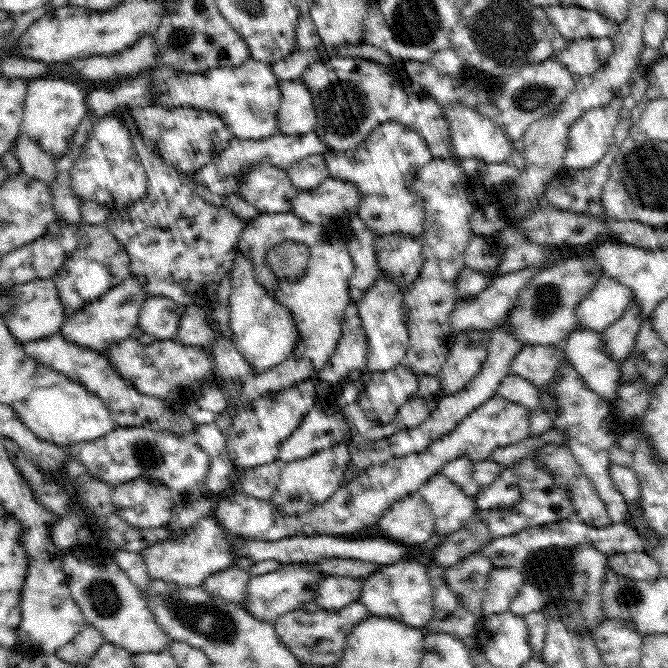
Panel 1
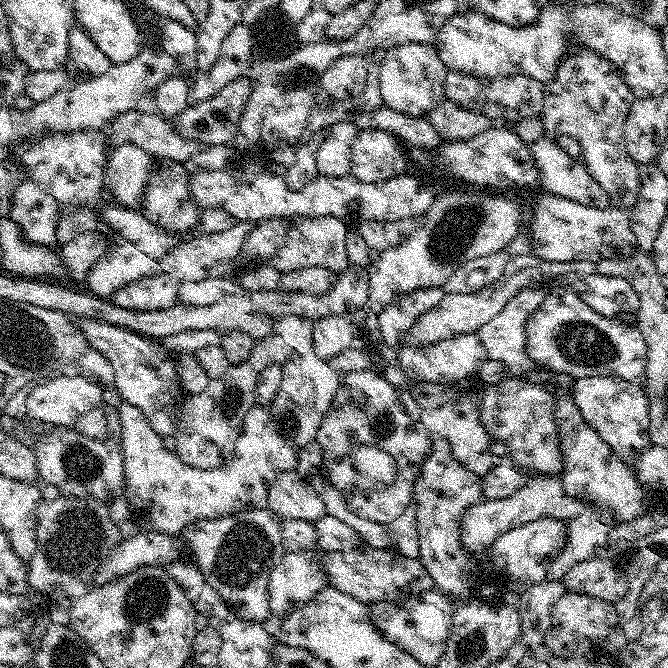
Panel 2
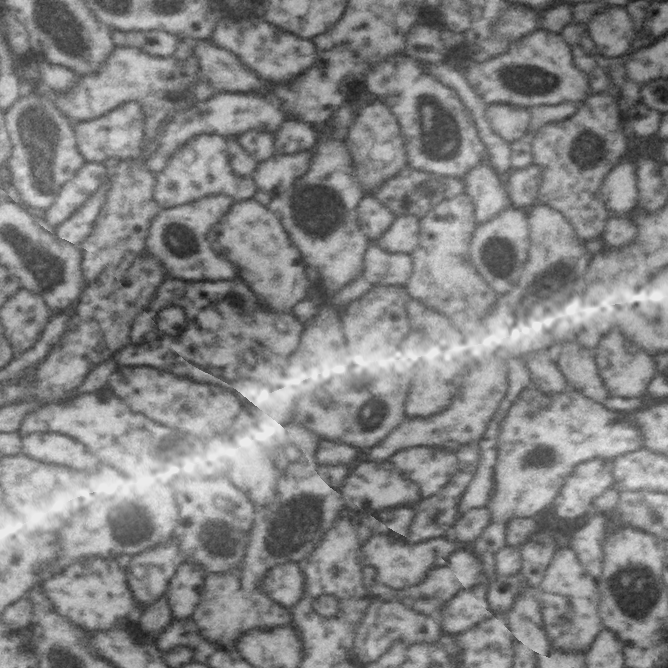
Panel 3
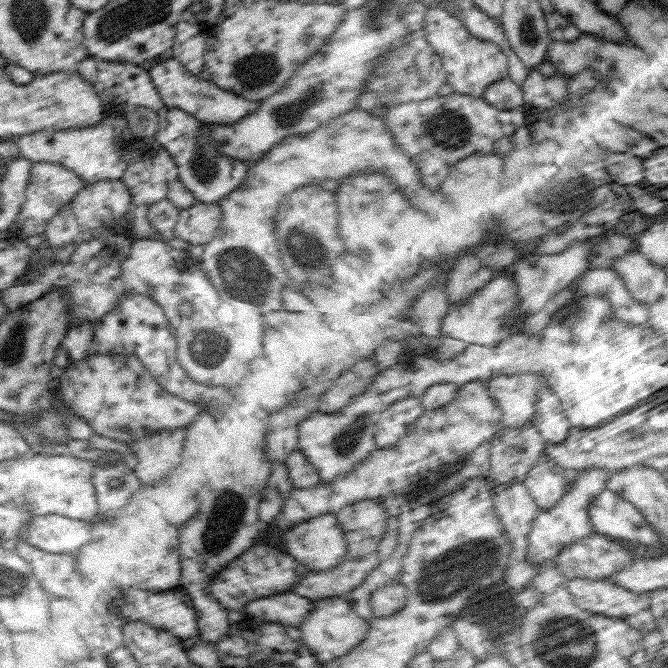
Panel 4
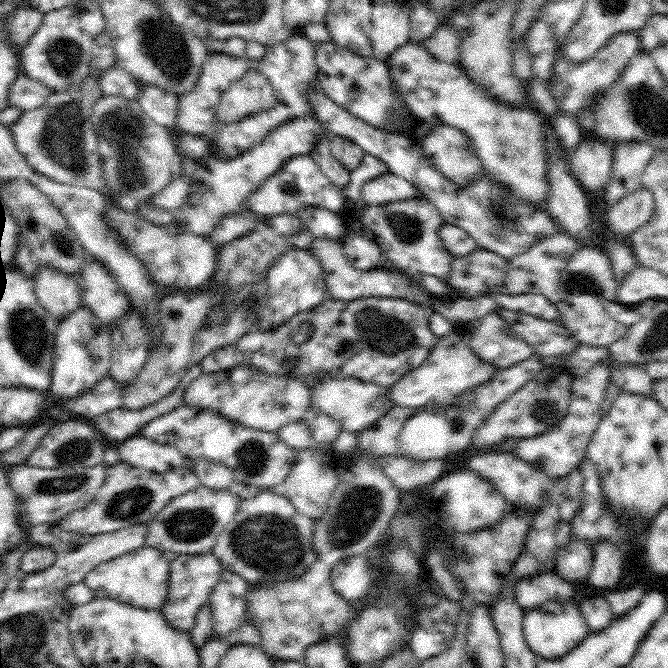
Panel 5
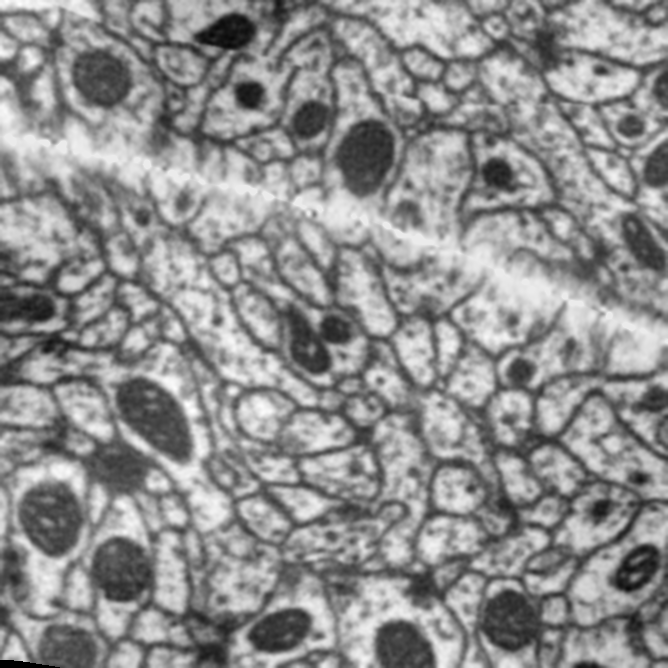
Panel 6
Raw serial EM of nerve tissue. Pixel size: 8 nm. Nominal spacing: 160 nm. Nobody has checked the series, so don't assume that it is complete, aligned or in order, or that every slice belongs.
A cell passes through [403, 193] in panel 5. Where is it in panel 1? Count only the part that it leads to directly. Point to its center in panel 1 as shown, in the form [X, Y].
[322, 206]

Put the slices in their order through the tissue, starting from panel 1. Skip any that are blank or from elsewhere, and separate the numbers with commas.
1, 2, 4, 6, 3, 5

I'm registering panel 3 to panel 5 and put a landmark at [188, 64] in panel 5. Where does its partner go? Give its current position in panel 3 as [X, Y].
[102, 54]

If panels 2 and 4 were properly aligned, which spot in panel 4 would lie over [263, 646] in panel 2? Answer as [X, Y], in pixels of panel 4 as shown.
[153, 97]

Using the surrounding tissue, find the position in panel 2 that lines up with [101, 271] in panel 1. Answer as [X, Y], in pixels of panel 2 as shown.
[538, 537]

